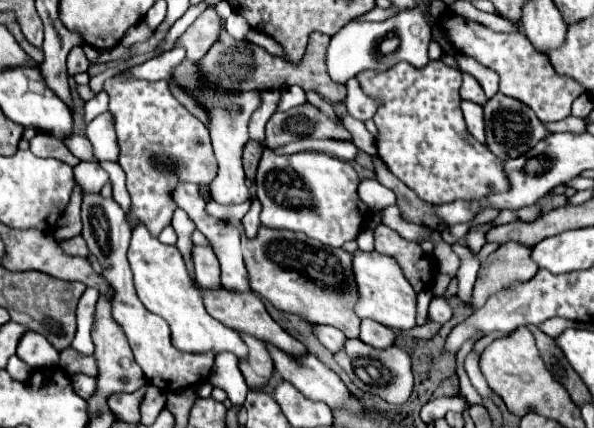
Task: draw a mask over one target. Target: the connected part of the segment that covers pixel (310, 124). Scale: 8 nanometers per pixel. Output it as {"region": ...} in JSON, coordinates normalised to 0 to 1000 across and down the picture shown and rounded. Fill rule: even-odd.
{"region":[[[522,241],[492,250],[485,259],[468,259],[448,287],[448,343],[468,348],[502,325],[586,325],[589,311],[572,283],[552,278],[539,255]]]}

